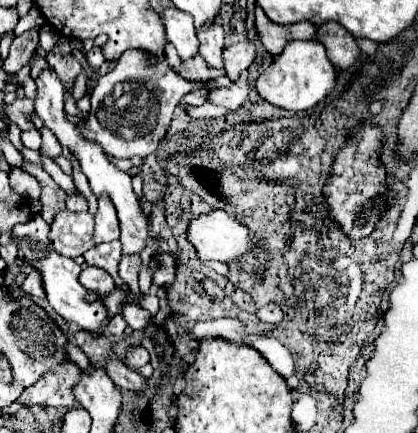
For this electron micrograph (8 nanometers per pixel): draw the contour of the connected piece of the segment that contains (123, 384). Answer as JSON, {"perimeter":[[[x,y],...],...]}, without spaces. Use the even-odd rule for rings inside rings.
{"perimeter":[[[108,354],[106,372],[118,388],[124,388],[124,390],[144,390],[146,388],[146,378],[136,374],[134,370],[126,370],[124,364],[120,364],[120,360],[112,354]]]}

